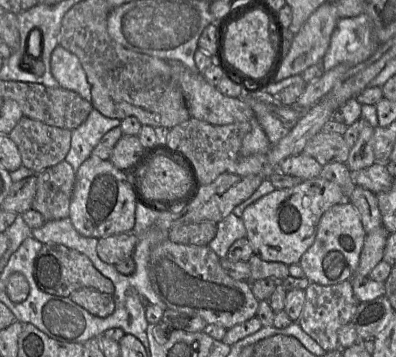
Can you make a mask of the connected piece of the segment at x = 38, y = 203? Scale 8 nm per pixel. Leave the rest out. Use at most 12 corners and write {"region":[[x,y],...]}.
{"region":[[64,160],[34,175],[32,209],[69,217],[76,179]]}

